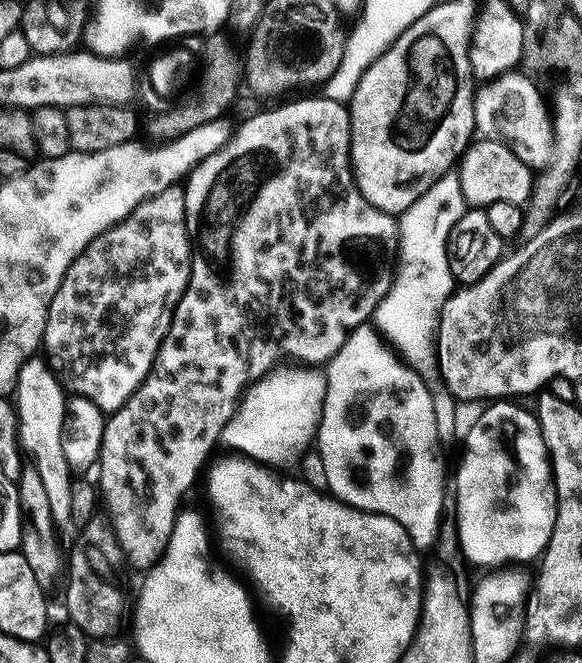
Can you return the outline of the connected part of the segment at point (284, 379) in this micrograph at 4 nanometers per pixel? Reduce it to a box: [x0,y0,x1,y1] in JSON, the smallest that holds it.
[222,366,324,470]

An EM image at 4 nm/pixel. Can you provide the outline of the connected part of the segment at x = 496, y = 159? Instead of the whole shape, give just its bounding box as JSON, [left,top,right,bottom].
[458,138,534,209]

